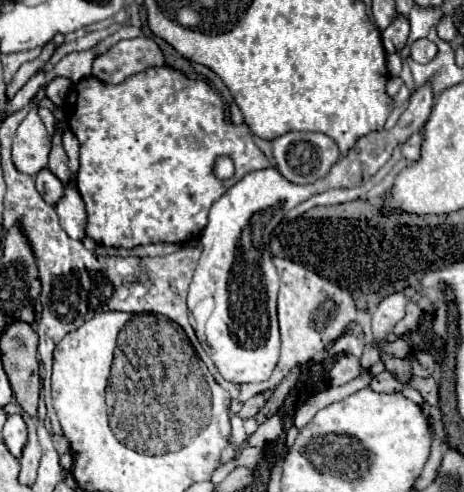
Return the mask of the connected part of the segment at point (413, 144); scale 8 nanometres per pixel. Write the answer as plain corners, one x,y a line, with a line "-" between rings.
414,133
414,137
410,137
402,147
402,155
412,163
420,159
420,149
422,149
422,133

